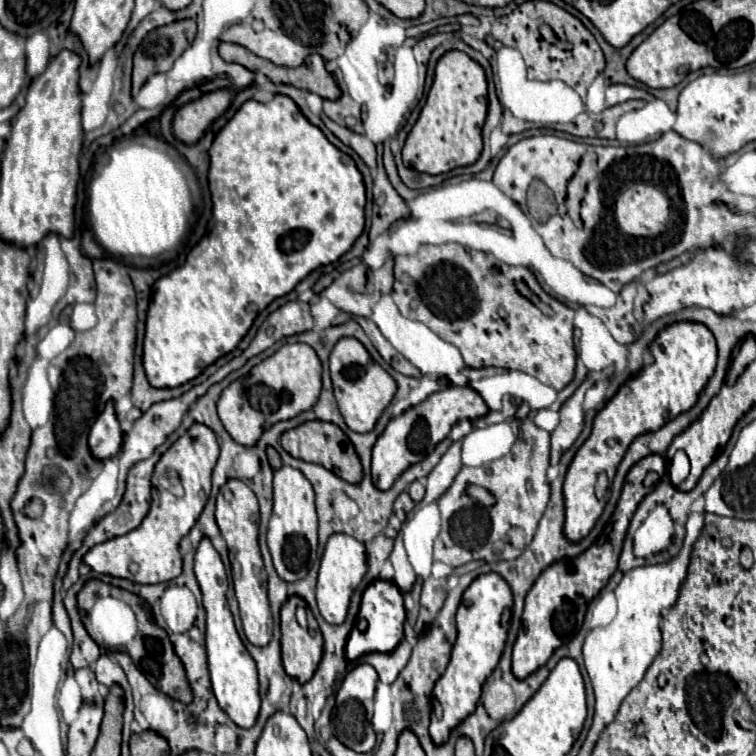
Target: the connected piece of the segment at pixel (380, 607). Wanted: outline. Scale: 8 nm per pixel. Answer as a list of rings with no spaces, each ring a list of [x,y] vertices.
[[[390,580],[372,582],[362,594],[358,616],[368,622],[368,628],[364,632],[360,632],[358,628],[352,630],[348,644],[346,644],[348,660],[356,660],[368,652],[392,652],[400,644],[400,640],[404,636],[402,626],[406,620],[406,608],[402,602],[402,594],[400,594],[400,590],[396,590],[394,582],[390,582]]]

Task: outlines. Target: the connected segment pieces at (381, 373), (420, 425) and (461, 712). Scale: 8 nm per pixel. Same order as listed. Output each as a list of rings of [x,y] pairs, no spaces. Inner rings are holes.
[[[340,338],[336,342],[330,354],[330,374],[334,382],[334,396],[348,428],[354,432],[370,432],[396,394],[394,378],[370,358],[356,338]]]
[[[450,386],[450,388],[430,394],[418,406],[412,406],[406,412],[402,412],[400,416],[392,418],[388,422],[386,430],[378,436],[378,442],[374,444],[374,450],[372,450],[372,480],[374,480],[374,484],[380,490],[388,490],[406,468],[424,460],[434,450],[434,446],[450,434],[452,426],[458,420],[462,420],[462,418],[474,420],[474,418],[480,418],[486,414],[488,414],[486,402],[470,386]]]
[[[496,572],[480,574],[464,592],[456,614],[458,640],[452,648],[452,658],[446,672],[438,678],[434,686],[434,696],[440,700],[444,710],[442,718],[431,719],[429,725],[429,734],[436,744],[442,744],[448,738],[450,730],[456,728],[476,708],[482,684],[492,674],[502,656],[510,610],[512,610],[512,590],[508,582],[504,582],[504,578],[500,578],[500,574]]]

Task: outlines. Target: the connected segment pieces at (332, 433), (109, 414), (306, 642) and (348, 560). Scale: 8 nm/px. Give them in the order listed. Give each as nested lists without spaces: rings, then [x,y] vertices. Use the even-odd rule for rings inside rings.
[[[312,420],[312,422],[304,422],[288,432],[282,434],[282,448],[292,454],[294,458],[300,458],[304,462],[314,462],[320,464],[328,470],[332,470],[336,476],[344,478],[346,482],[360,482],[362,480],[362,464],[358,454],[354,452],[354,446],[350,442],[350,438],[332,422],[322,422],[322,420]]]
[[[108,402],[104,412],[100,414],[100,418],[96,418],[96,422],[92,424],[88,444],[90,444],[94,458],[98,458],[98,460],[112,458],[118,454],[118,450],[122,446],[122,430],[120,430],[120,422],[116,418],[114,402]]]
[[[290,596],[284,606],[282,606],[282,624],[280,624],[280,630],[282,630],[282,662],[284,662],[284,668],[290,676],[294,676],[298,682],[308,682],[316,670],[316,666],[320,664],[320,658],[322,658],[322,634],[320,630],[316,630],[314,634],[310,634],[308,628],[300,628],[300,624],[296,622],[296,602],[298,602],[298,596]]]
[[[332,534],[326,542],[316,584],[316,600],[320,614],[326,622],[340,624],[348,614],[352,592],[358,588],[366,574],[366,550],[364,544],[348,534]]]

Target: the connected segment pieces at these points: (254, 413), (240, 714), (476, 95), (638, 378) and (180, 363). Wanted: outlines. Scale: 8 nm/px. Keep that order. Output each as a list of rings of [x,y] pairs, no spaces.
[[[240,380],[232,382],[222,392],[218,400],[218,416],[232,440],[242,446],[254,446],[266,428],[266,416],[248,404]]]
[[[202,538],[202,542],[198,544],[194,556],[194,573],[198,578],[200,590],[202,590],[202,598],[204,598],[204,608],[206,613],[206,630],[205,630],[205,648],[208,652],[208,666],[210,666],[210,680],[212,680],[212,690],[214,696],[220,704],[220,708],[240,726],[240,728],[252,728],[260,710],[260,696],[258,696],[258,678],[256,678],[256,664],[252,660],[252,656],[248,654],[246,646],[242,644],[236,628],[234,628],[234,620],[232,620],[232,612],[226,600],[226,589],[229,587],[226,572],[224,572],[224,564],[220,560],[220,554],[216,552],[216,548],[212,546],[212,542],[208,542],[208,538]]]
[[[460,50],[446,52],[434,74],[434,84],[428,92],[426,104],[410,130],[402,158],[408,168],[426,174],[442,174],[458,166],[474,164],[482,152],[482,126],[488,112],[486,76],[478,62]]]
[[[674,322],[672,326],[666,326],[654,338],[648,350],[654,356],[654,362],[624,382],[618,392],[606,402],[606,406],[594,416],[592,434],[578,448],[568,466],[564,480],[564,534],[572,542],[584,538],[604,510],[606,502],[598,500],[594,494],[598,472],[614,471],[614,468],[616,471],[626,448],[636,436],[658,430],[670,418],[676,418],[680,412],[692,408],[716,368],[716,340],[712,338],[712,332],[700,322]]]
[[[276,94],[272,102],[262,104],[256,100],[248,100],[242,104],[242,108],[234,114],[234,118],[218,132],[214,138],[210,150],[210,172],[208,172],[208,184],[212,192],[212,220],[209,223],[208,233],[188,252],[186,264],[170,272],[168,276],[162,276],[154,288],[152,288],[152,300],[148,308],[148,318],[146,318],[146,336],[144,336],[144,370],[148,376],[148,382],[156,388],[176,388],[180,384],[186,384],[188,380],[196,378],[206,366],[216,362],[220,356],[232,352],[238,342],[244,338],[248,328],[252,326],[258,310],[264,310],[274,298],[284,296],[296,288],[300,280],[304,280],[312,270],[318,266],[326,266],[336,262],[344,252],[348,252],[354,244],[354,240],[362,234],[364,230],[364,204],[366,204],[366,190],[364,190],[364,180],[360,170],[356,168],[354,160],[340,152],[334,144],[328,142],[324,132],[310,124],[296,102],[284,94]]]

